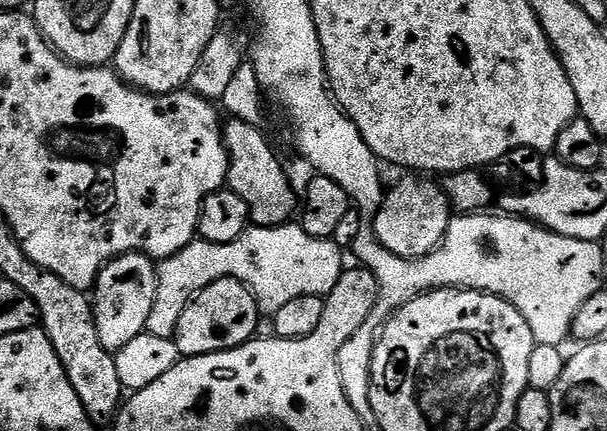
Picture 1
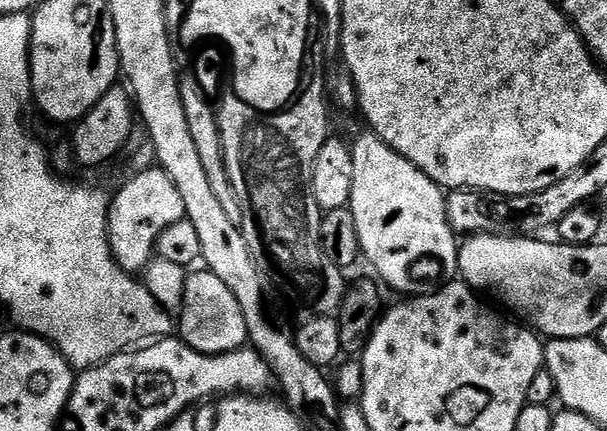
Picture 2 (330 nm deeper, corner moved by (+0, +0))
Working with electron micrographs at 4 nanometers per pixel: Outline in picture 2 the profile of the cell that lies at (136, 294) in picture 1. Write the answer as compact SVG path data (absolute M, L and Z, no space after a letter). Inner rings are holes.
M151 166L145 172L140 172L137 176L132 176L120 189L117 190L116 196L111 197L108 206L108 241L112 247L112 256L120 263L125 272L140 274L147 269L156 250L158 238L174 222L185 219L184 207L182 206L182 197L178 195L178 190L174 182L170 182L170 174L166 174L159 166Z

